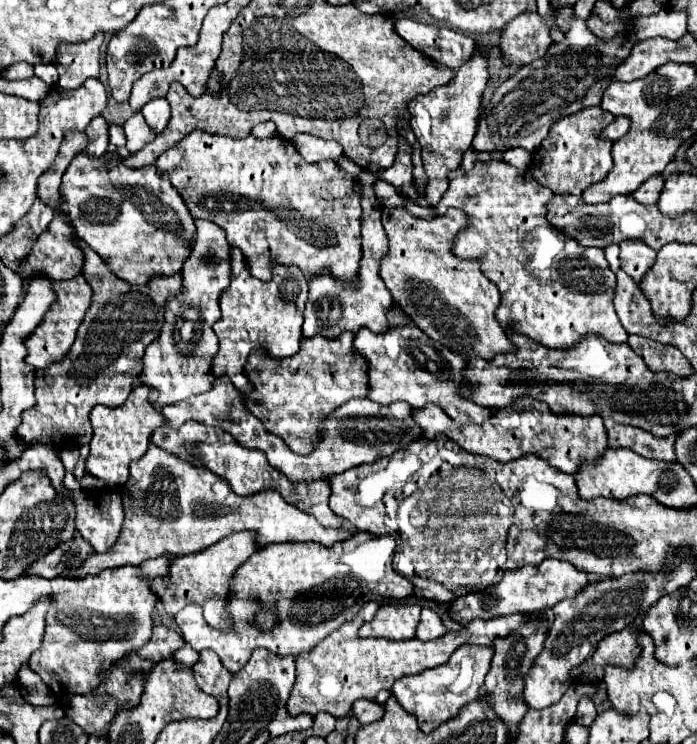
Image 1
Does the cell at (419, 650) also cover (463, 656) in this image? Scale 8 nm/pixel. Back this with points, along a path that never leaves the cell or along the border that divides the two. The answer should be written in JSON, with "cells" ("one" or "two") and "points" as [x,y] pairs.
{"cells":"two","points":[[408,676],[421,673],[424,669],[433,669],[443,665],[450,659],[452,653],[462,645],[474,644],[478,647],[490,648]]}

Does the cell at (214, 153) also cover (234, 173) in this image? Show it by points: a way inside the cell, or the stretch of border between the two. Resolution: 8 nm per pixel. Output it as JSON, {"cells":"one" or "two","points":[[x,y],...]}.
{"cells":"one","points":[[236,164]]}

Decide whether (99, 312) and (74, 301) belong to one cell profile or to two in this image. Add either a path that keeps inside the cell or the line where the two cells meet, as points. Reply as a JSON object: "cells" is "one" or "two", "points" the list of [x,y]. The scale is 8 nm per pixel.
{"cells":"two","points":[[73,344],[76,335],[78,335],[78,327],[91,305],[93,295],[90,285],[88,285],[88,282],[81,274]]}

